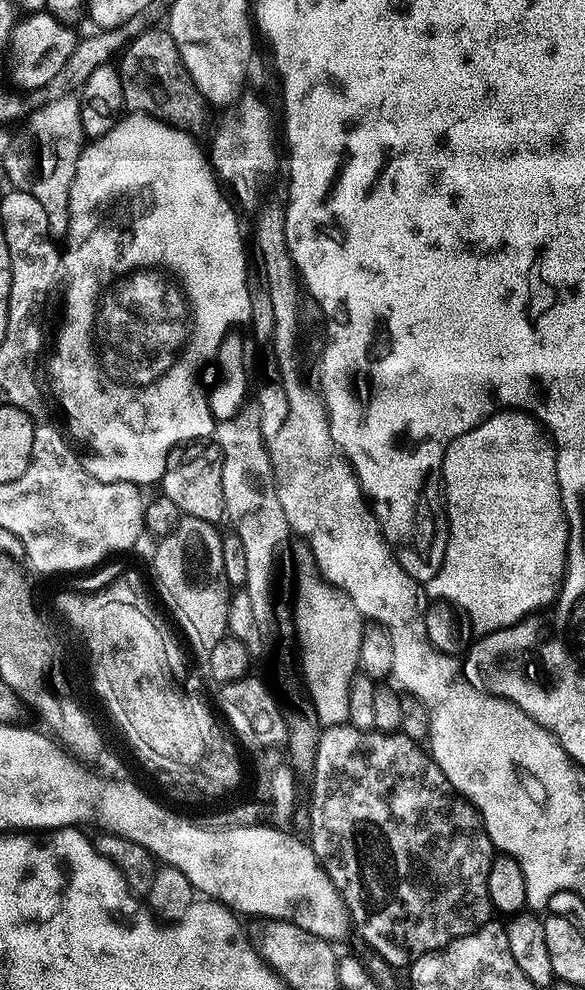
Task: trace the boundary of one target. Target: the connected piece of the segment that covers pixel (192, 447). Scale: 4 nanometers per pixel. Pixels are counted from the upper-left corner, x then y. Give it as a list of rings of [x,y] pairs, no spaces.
[[[207,439],[194,440],[174,448],[166,462],[162,495],[170,498],[170,502],[174,502],[184,516],[202,518],[211,524],[220,522],[220,519],[223,521],[226,516],[222,488],[223,461],[220,447]]]

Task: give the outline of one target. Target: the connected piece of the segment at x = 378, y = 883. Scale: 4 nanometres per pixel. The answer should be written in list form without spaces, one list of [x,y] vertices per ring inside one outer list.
[[[352,722],[329,724],[319,733],[316,742],[316,761],[310,773],[312,809],[308,812],[308,820],[312,823],[312,837],[310,837],[312,853],[318,858],[318,862],[326,870],[330,882],[334,882],[338,894],[348,907],[350,924],[355,935],[357,932],[373,948],[371,951],[382,957],[393,969],[404,970],[418,958],[422,958],[422,954],[444,948],[452,940],[470,934],[493,919],[494,909],[487,894],[487,875],[490,872],[494,849],[486,834],[484,824],[480,821],[480,813],[476,811],[476,807],[456,792],[454,786],[450,786],[446,774],[442,774],[442,770],[438,770],[431,755],[417,741],[405,736],[399,730],[394,732],[367,730],[368,732],[363,732],[362,729],[355,728],[354,724]]]

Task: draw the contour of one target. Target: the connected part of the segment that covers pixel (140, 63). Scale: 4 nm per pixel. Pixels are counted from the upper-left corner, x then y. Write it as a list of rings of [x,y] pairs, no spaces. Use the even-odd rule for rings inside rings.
[[[166,28],[145,31],[131,41],[121,53],[117,68],[127,109],[136,114],[152,116],[192,135],[202,135],[210,122],[211,107],[194,86],[181,60],[177,43]]]

